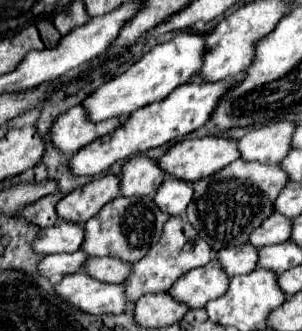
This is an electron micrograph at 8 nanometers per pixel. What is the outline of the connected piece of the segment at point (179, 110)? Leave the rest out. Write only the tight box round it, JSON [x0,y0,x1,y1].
[69,82,235,176]

